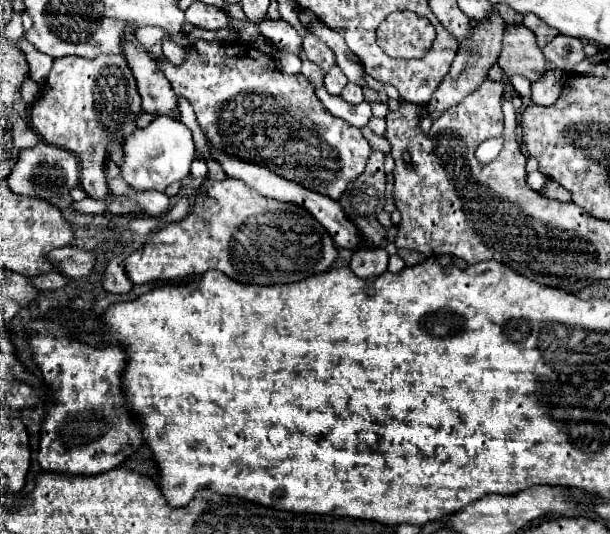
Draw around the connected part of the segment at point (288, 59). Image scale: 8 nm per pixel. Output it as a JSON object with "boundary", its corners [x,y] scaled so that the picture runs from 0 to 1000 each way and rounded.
{"boundary":[[[462,101],[456,107],[459,131],[469,139],[485,139],[492,135],[495,114],[479,101]]]}

